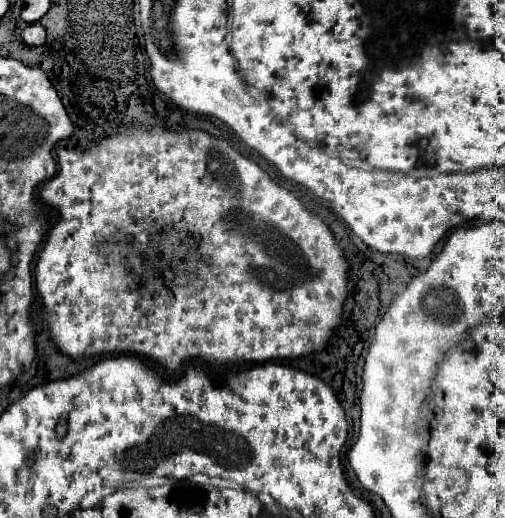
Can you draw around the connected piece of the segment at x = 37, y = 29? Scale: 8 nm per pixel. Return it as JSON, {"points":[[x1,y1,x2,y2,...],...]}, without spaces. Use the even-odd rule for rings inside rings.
{"points":[[32,23,22,31,22,39,26,45,44,45,46,29,40,23]]}

